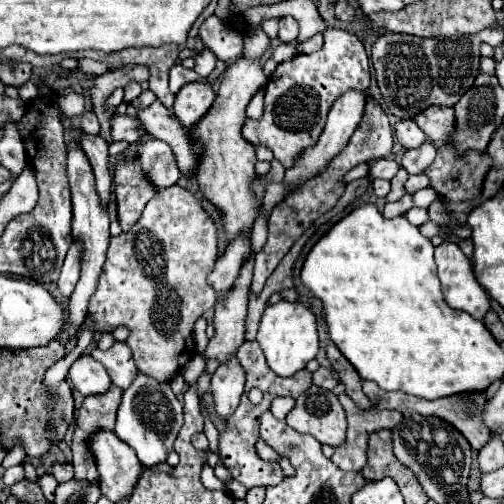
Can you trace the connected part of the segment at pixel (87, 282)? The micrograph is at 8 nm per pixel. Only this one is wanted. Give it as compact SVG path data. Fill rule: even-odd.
M69 144L67 146L67 178L73 194L73 234L83 240L83 270L81 278L75 286L75 292L71 294L71 302L67 308L69 314L69 324L81 326L85 314L87 314L87 304L91 298L91 292L95 292L95 284L99 278L99 272L103 268L107 244L109 244L109 216L103 208L99 208L99 196L95 192L95 178L93 178L93 168L79 144Z

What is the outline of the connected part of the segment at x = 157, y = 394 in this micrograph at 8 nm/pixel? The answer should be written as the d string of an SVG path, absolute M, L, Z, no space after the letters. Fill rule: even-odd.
M139 374L135 378L135 384L131 384L127 392L123 392L123 400L117 412L115 434L135 450L143 468L153 468L167 462L167 454L173 452L173 442L177 440L181 426L183 404L177 400L171 388L167 388L167 384L159 384L157 380Z

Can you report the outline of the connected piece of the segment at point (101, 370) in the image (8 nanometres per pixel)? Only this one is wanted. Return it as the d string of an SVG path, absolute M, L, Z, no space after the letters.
M83 354L69 370L69 382L83 394L95 396L105 394L111 388L111 378L101 362L97 362L91 354Z

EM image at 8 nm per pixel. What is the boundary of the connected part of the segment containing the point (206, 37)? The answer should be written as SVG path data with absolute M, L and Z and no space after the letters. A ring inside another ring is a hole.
M211 16L209 20L205 20L205 24L199 30L199 36L205 48L217 56L217 60L231 64L243 54L243 40L241 40L239 30L229 28L217 16Z

